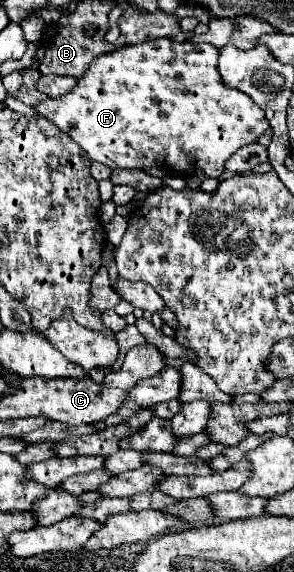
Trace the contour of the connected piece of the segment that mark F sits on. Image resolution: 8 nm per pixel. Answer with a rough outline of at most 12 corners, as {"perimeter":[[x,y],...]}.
{"perimeter":[[208,43],[96,57],[34,105],[110,169],[224,173],[270,125]]}

